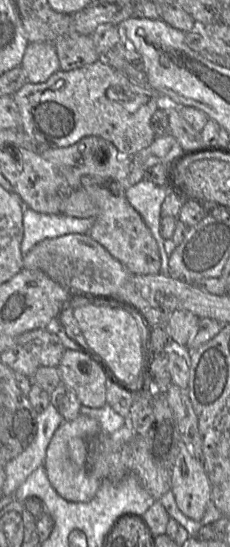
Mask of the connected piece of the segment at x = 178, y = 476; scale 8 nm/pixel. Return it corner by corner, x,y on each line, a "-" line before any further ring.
180,441
171,471
171,490
181,512
200,521
211,501
211,485
202,461
195,458

